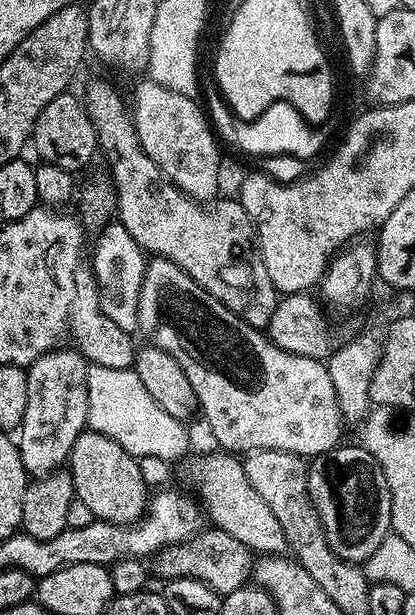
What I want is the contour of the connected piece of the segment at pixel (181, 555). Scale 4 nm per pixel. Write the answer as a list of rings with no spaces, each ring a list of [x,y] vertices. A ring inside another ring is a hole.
[[[216,526],[203,529],[183,543],[165,547],[156,556],[158,562],[158,575],[162,581],[192,577],[196,581],[204,581],[218,595],[224,596],[232,593],[232,589],[247,586],[252,575],[252,552],[245,547],[232,533],[224,533]]]

